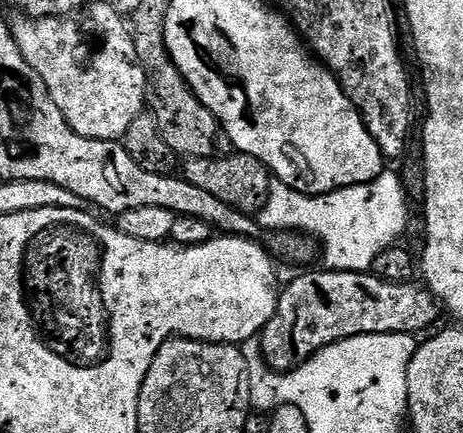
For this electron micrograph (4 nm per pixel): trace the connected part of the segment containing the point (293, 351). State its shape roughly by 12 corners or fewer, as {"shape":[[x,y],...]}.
{"shape":[[322,270],[279,294],[262,359],[292,372],[349,338],[420,334],[419,282]]}

